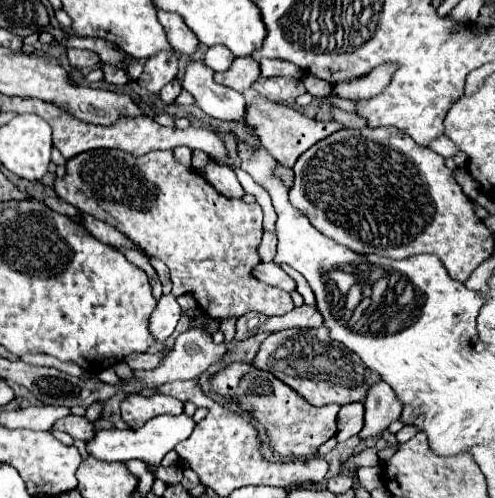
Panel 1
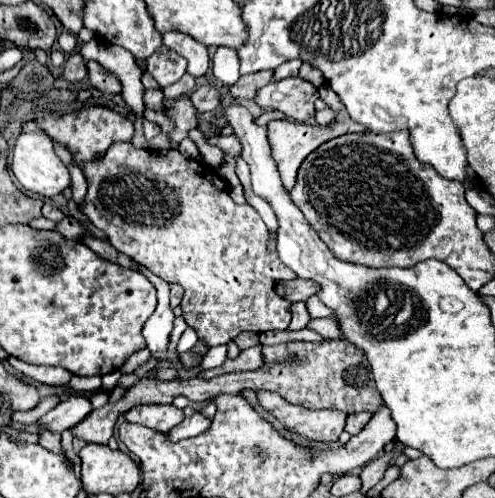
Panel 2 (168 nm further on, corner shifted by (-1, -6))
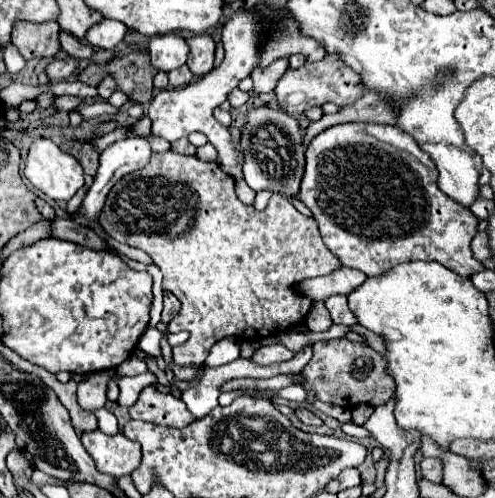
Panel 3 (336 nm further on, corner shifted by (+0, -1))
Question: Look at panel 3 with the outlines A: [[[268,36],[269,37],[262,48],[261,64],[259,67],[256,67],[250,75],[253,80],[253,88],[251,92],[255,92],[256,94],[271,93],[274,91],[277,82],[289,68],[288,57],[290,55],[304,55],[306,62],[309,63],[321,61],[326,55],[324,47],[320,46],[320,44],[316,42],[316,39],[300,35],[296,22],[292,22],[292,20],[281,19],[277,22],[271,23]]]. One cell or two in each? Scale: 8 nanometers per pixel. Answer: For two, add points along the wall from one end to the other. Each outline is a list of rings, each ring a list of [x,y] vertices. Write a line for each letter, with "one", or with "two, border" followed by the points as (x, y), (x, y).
A: two, border (287, 58), (281, 57), (264, 66), (260, 66)

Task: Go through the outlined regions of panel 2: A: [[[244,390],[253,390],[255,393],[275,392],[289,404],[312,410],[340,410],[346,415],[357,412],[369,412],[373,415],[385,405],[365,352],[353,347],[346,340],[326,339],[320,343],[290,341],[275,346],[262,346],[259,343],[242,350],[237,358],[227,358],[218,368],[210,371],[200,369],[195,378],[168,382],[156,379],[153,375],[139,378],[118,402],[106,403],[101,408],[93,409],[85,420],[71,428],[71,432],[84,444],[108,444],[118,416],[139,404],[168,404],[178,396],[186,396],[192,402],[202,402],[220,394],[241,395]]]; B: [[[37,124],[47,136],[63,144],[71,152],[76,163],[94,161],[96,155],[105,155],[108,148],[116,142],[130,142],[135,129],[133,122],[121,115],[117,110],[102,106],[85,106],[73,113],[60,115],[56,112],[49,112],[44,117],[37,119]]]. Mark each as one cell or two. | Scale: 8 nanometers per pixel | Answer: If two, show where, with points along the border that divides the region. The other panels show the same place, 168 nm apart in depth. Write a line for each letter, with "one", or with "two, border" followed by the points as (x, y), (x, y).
A: two, border (263, 346), (261, 354), (264, 361), (260, 367), (229, 371), (209, 378), (197, 376)
B: one

